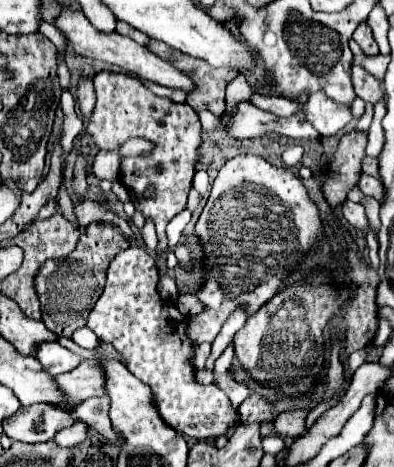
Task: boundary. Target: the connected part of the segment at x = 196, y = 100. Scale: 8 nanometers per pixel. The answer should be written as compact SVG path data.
M149 40L147 46L153 54L159 58L165 58L173 66L177 66L183 74L189 74L193 78L195 88L187 92L187 104L193 110L211 110L213 114L221 116L225 110L225 86L237 76L237 70L225 70L225 68L213 68L207 62L201 62L201 58L193 58L189 54L181 54L179 50L167 48L159 40Z

